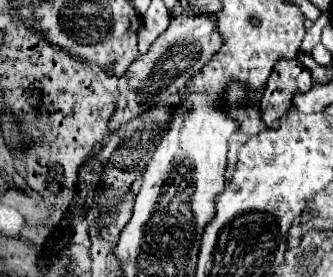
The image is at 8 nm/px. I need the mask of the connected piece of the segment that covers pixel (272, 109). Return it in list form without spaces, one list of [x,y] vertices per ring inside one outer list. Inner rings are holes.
[[[298,58],[278,60],[264,88],[262,98],[264,122],[270,126],[276,120],[280,120],[292,108],[292,98],[298,92],[308,92],[310,88],[312,88],[310,70]]]

